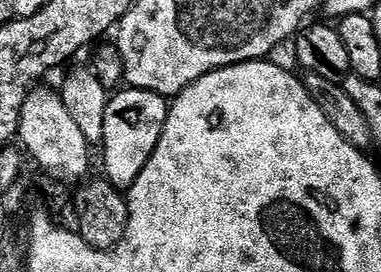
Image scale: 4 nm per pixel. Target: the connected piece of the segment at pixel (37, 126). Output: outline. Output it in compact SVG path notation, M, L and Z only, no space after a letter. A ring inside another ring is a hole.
M35 86L24 98L17 139L22 140L21 147L25 155L29 159L31 156L44 171L51 172L54 175L51 177L62 182L78 179L81 181L87 175L85 172L90 168L92 145L84 138L80 126L76 126L72 114L68 114L68 106L64 106L61 95L55 89L53 92L50 88L42 87Z

